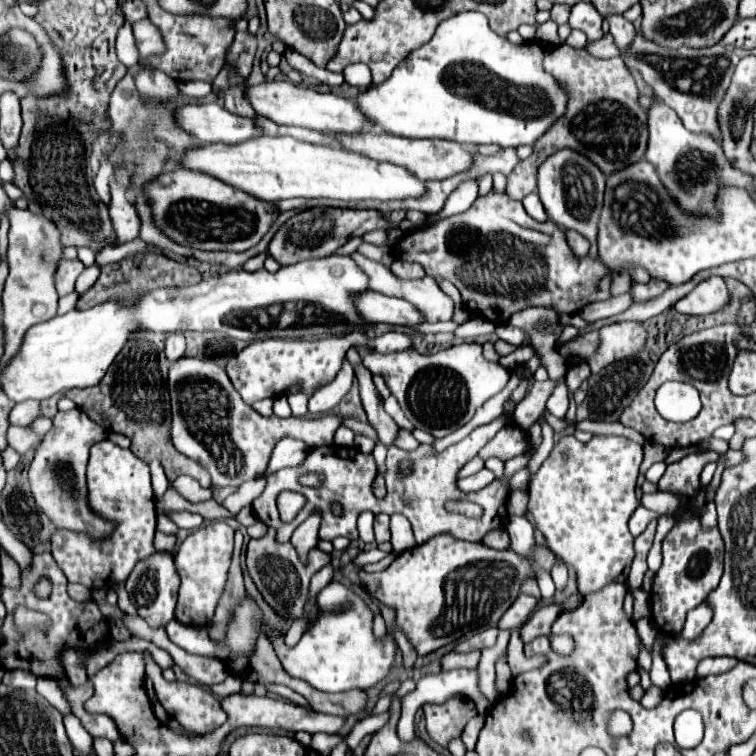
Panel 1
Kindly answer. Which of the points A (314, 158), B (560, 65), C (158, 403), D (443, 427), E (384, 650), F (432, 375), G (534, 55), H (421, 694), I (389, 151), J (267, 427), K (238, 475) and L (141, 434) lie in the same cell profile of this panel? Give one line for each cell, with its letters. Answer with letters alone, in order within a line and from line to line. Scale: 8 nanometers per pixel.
A
B
C L
D F
E
G
H
I
J K

